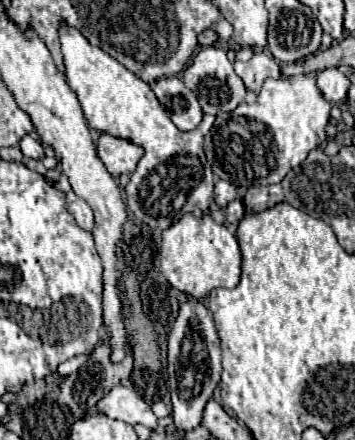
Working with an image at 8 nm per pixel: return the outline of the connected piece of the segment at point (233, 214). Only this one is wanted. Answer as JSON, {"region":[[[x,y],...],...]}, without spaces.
{"region":[[[236,198],[234,202],[228,204],[228,208],[226,208],[226,216],[228,216],[228,222],[230,222],[232,226],[238,224],[238,222],[242,220],[242,216],[244,216],[244,204],[242,204],[240,198]]]}

